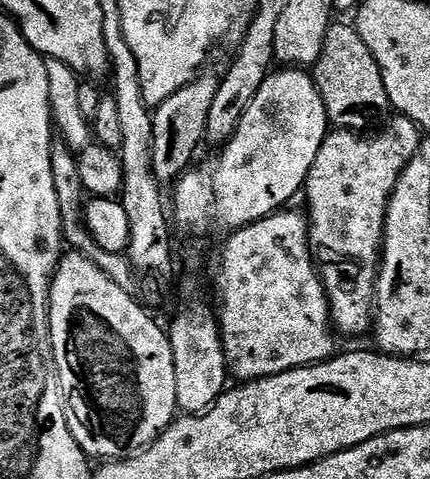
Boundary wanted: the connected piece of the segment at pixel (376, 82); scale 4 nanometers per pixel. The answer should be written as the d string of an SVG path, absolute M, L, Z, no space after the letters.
M330 25L323 40L321 55L311 68L311 73L318 92L323 96L330 127L369 132L381 117L386 117L385 110L388 111L390 105L387 88L383 84L383 72L379 64L375 64L371 48L363 44L363 36L359 36L356 25Z

